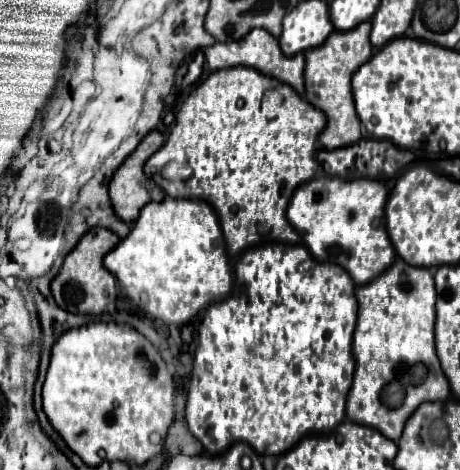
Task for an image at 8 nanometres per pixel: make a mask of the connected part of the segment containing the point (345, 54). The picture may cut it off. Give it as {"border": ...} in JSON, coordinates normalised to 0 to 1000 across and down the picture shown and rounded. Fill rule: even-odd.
{"border":[[[802,45],[780,49],[763,66],[724,66],[702,96],[663,113],[663,211],[693,236],[702,236],[711,249],[711,270],[693,287],[693,300],[707,317],[737,317],[789,291],[785,257],[772,240],[763,202],[763,160],[811,117],[802,66]]]}

